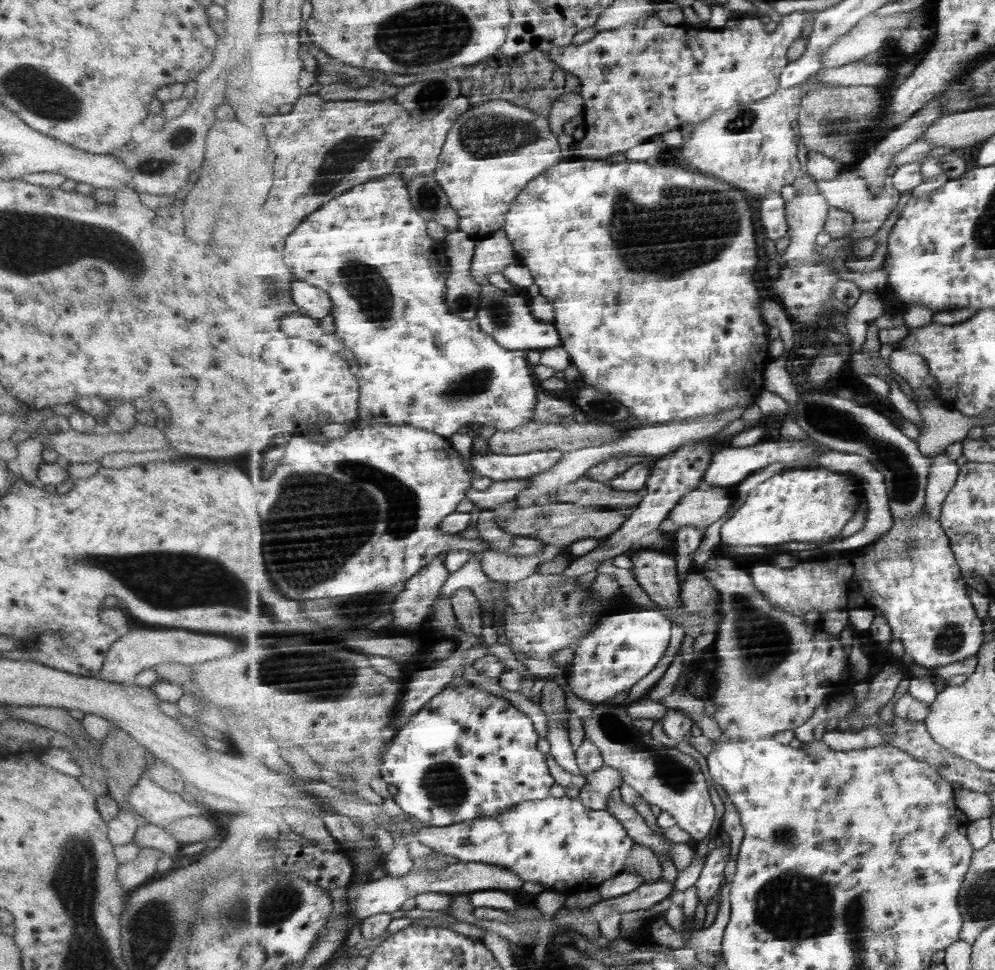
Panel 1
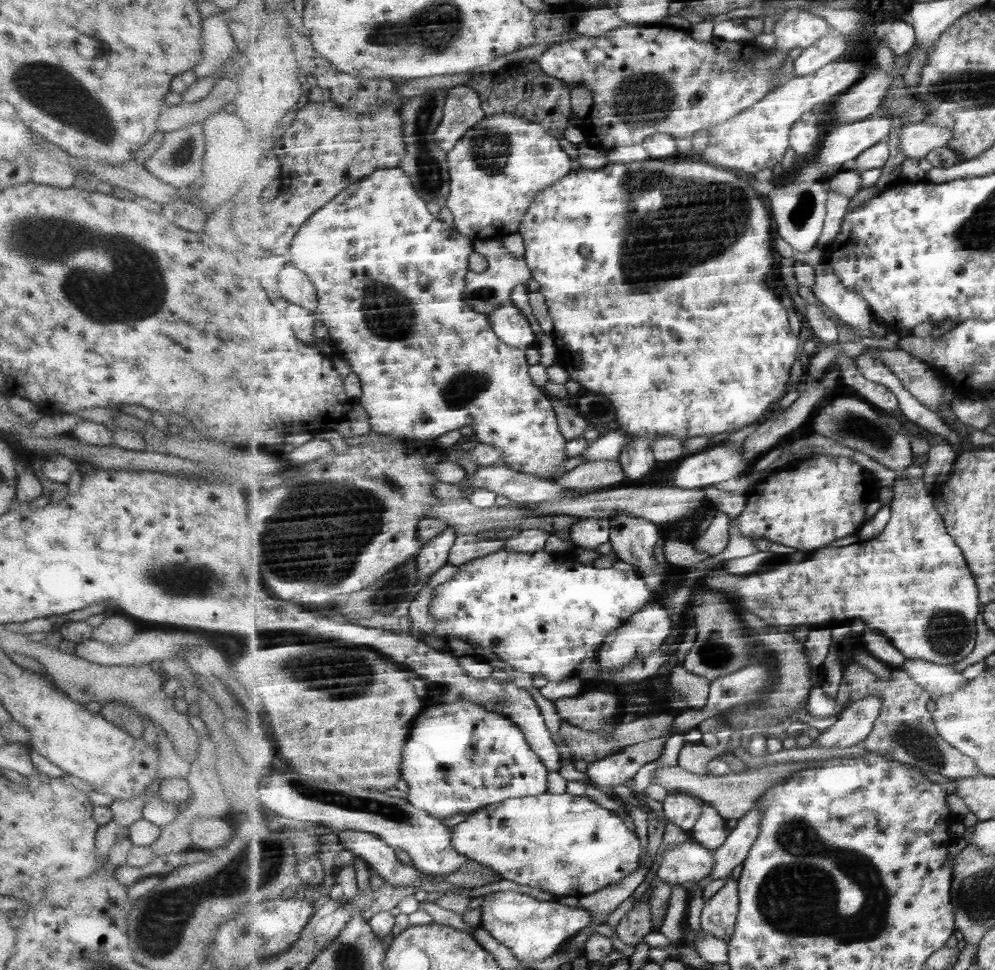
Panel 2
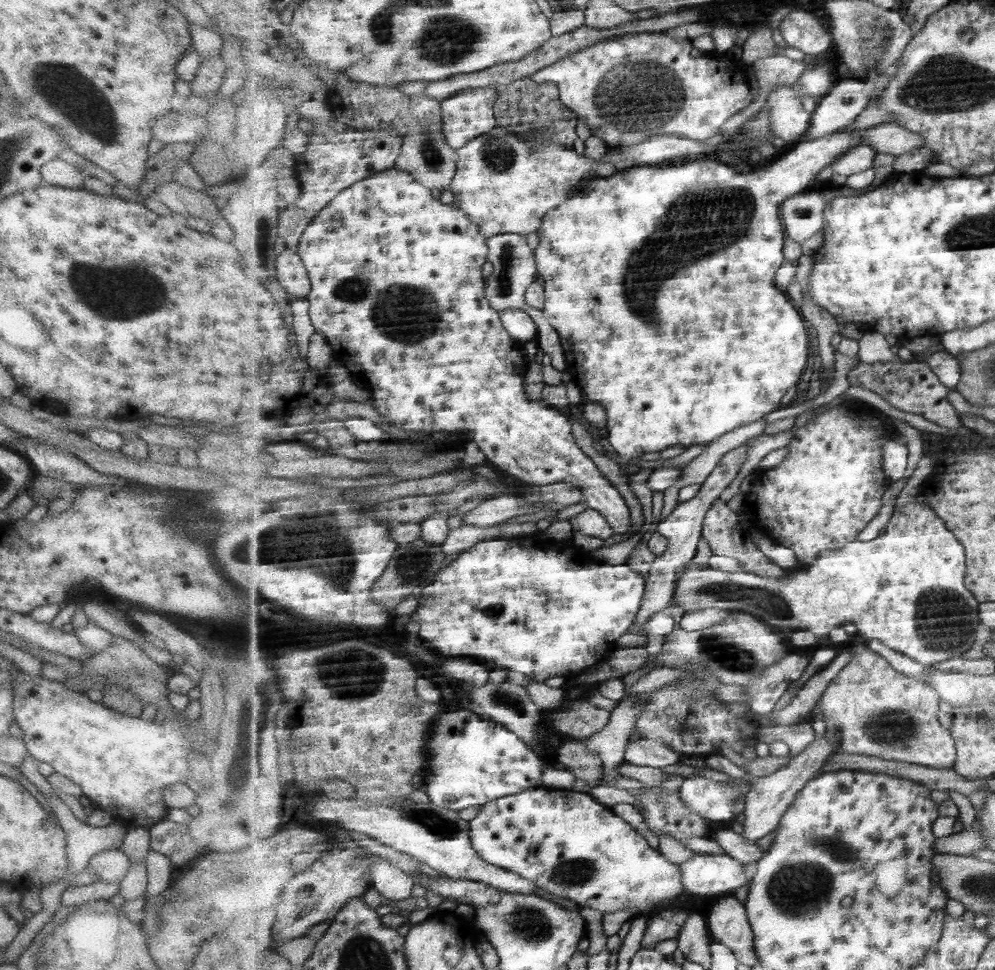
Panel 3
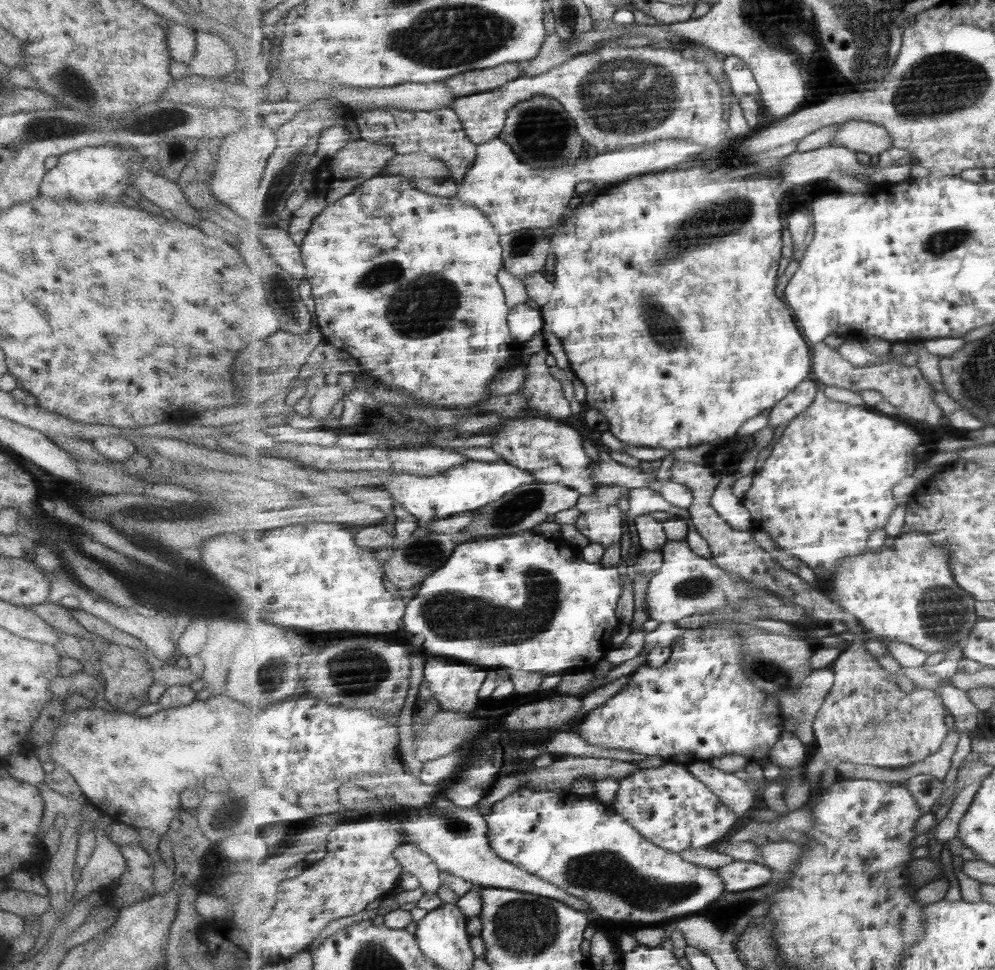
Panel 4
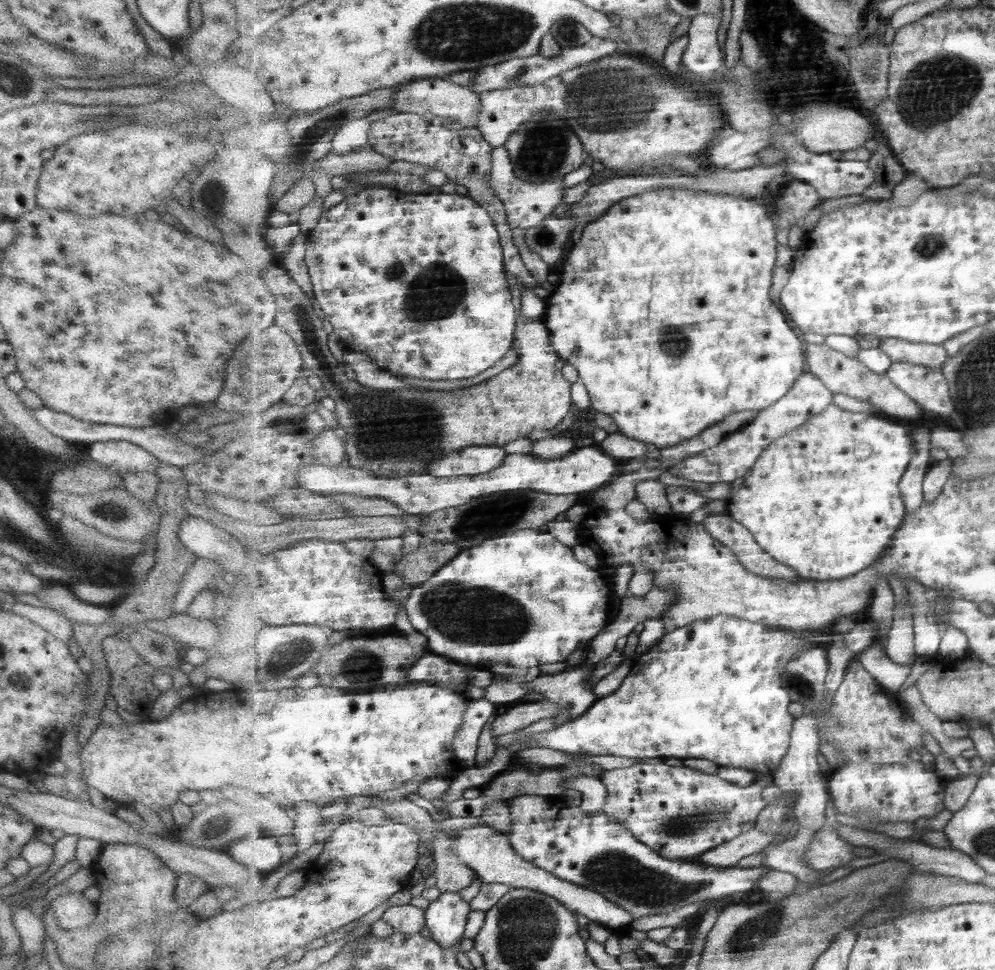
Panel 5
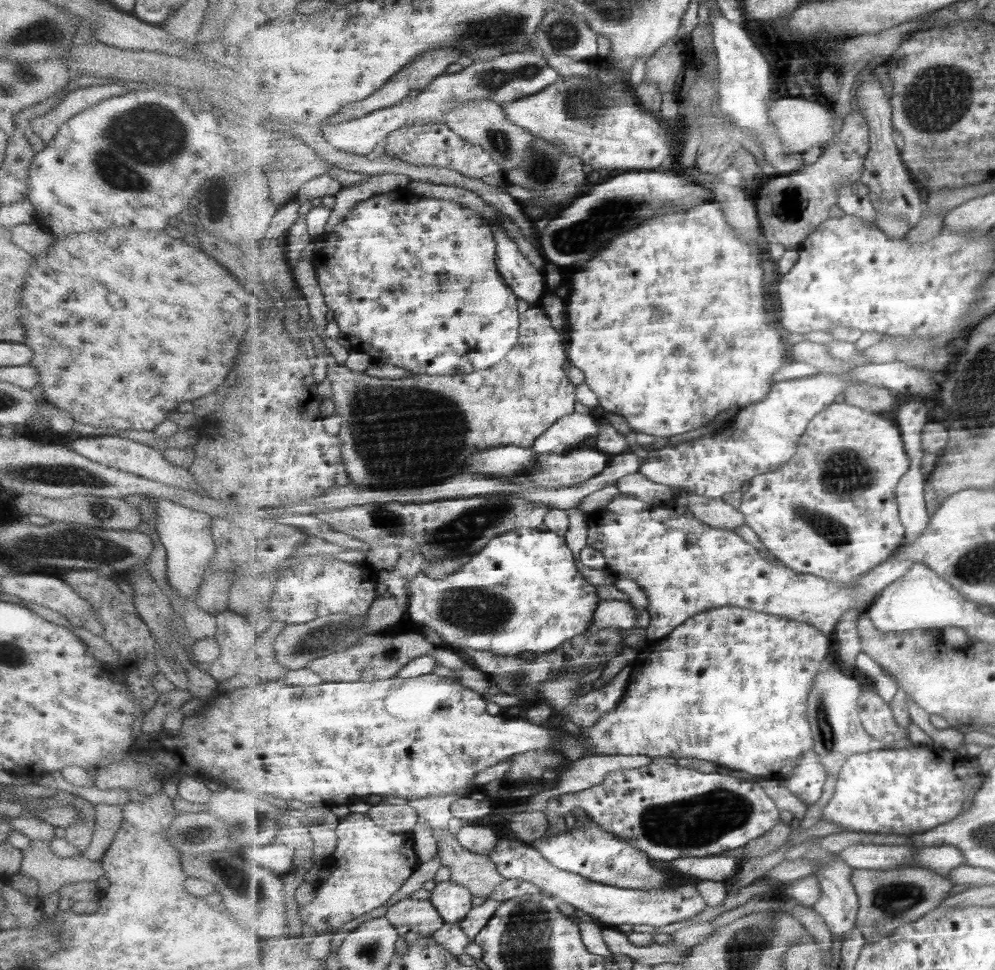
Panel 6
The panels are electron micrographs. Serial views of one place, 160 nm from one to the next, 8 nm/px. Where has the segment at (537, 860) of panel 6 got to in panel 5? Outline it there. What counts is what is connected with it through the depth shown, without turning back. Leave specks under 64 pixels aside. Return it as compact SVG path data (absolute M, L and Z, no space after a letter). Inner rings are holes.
M480 823L455 831L454 835L456 836L454 844L456 853L464 863L477 871L483 883L510 884L515 889L531 889L548 894L564 903L574 913L582 914L591 921L612 928L616 932L625 931L634 920L634 916L626 908L616 905L616 902L609 900L605 895L559 878L556 874L529 862L515 850L510 838L505 833L495 830L493 827Z

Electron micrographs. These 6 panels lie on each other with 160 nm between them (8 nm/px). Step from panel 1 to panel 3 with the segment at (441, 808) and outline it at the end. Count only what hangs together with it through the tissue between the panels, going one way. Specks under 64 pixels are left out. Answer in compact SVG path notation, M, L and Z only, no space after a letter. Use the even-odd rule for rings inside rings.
M470 708L445 712L435 722L435 736L429 740L429 768L427 782L435 780L435 788L427 790L430 802L435 806L455 811L465 810L469 806L483 806L489 802L520 794L527 789L541 787L538 785L543 770L551 765L551 760L534 751L519 735L509 731L507 727L495 722L487 722Z

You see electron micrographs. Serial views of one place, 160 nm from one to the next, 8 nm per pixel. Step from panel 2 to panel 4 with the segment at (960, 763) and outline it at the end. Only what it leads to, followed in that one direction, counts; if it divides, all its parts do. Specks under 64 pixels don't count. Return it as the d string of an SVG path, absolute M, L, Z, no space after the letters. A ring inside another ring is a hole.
M853 634L850 638L851 645L831 669L835 672L834 686L830 691L824 705L819 709L814 723L817 751L805 761L805 772L802 780L811 790L821 787L823 772L829 768L837 768L843 762L855 764L870 764L881 768L902 769L924 761L935 754L949 736L945 724L945 704L941 696L935 691L915 687L913 692L905 694L897 682L889 681L889 672L879 666L877 659L871 655L864 642L867 640L861 634Z

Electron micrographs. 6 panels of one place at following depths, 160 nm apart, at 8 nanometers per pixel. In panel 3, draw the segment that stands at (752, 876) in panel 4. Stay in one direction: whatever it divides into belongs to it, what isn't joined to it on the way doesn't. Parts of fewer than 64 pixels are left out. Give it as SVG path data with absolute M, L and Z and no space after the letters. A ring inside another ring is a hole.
M727 853L698 854L679 866L689 895L723 897L752 883L743 863Z

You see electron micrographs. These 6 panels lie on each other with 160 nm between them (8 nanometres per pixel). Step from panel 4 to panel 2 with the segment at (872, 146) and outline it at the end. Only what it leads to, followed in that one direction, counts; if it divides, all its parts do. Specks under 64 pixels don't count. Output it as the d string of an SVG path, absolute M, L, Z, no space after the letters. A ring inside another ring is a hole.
M925 119L903 126L899 136L899 146L904 150L906 158L918 160L926 158L937 147L945 147L952 137L952 132Z

